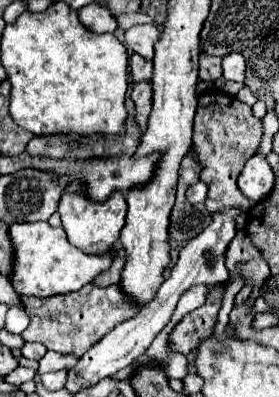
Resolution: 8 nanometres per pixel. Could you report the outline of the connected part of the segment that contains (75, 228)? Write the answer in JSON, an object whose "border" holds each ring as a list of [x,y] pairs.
{"border":[[[64,192],[58,212],[70,244],[74,244],[86,254],[106,254],[106,250],[110,252],[114,248],[114,244],[120,238],[120,230],[124,228],[126,200],[124,194],[116,194],[116,198],[108,198],[108,202],[100,202],[100,206],[92,206],[92,202],[84,202],[84,198],[76,198],[74,194]]]}

